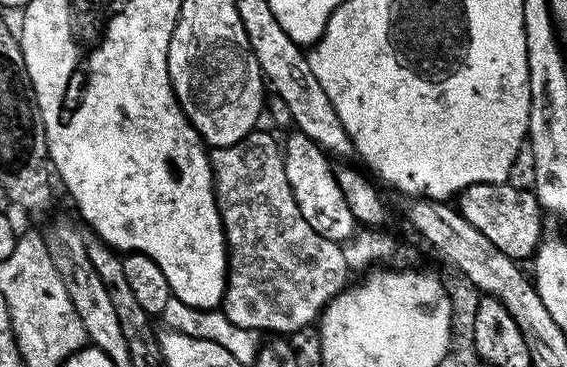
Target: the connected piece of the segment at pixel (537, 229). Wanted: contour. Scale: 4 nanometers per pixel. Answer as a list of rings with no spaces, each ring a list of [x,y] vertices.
[[[481,182],[470,185],[459,195],[458,208],[474,228],[480,229],[500,252],[510,259],[522,262],[529,259],[544,234],[542,217],[544,211],[531,189],[512,186],[510,182]]]

